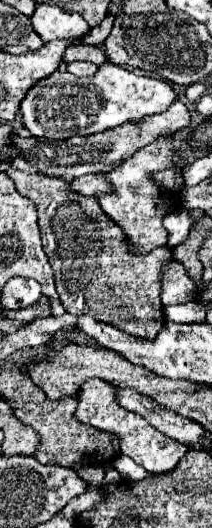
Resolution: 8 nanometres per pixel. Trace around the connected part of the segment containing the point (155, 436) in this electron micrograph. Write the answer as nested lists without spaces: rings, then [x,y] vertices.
[[[98,378],[84,382],[78,392],[78,408],[76,408],[74,416],[82,424],[90,424],[102,432],[116,434],[120,438],[121,454],[130,456],[146,472],[150,472],[150,474],[170,472],[180,462],[180,458],[188,452],[188,446],[184,446],[176,440],[170,440],[166,434],[152,428],[144,418],[138,418],[134,412],[122,410],[118,406],[118,402],[114,402],[114,390],[116,390],[116,386],[112,386],[110,382],[98,380]]]

